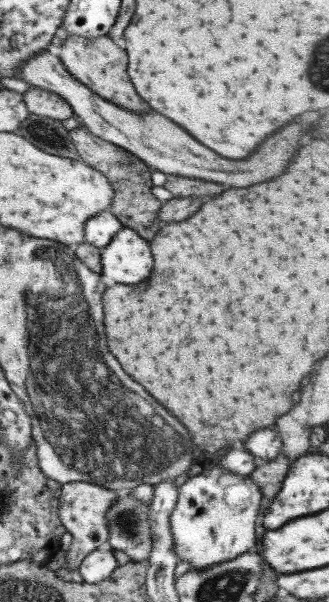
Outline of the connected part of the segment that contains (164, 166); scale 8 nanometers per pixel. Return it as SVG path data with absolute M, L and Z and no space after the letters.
M42 51L33 58L26 60L17 71L17 78L29 83L34 88L51 91L65 99L73 113L82 119L83 127L90 130L99 138L107 142L119 145L130 151L131 154L139 157L147 166L153 167L165 173L165 175L179 175L185 178L212 179L214 183L228 183L232 187L250 187L256 183L264 183L272 177L278 177L284 173L286 163L290 163L292 155L300 147L298 137L310 131L312 125L304 123L290 123L282 127L282 131L276 131L260 145L260 155L254 151L248 159L234 161L224 159L218 153L210 151L196 139L192 139L182 127L172 123L160 113L150 115L136 115L134 111L128 111L124 107L118 107L109 100L102 99L102 96L94 93L89 87L80 83L61 62L61 59L52 55L50 51Z

